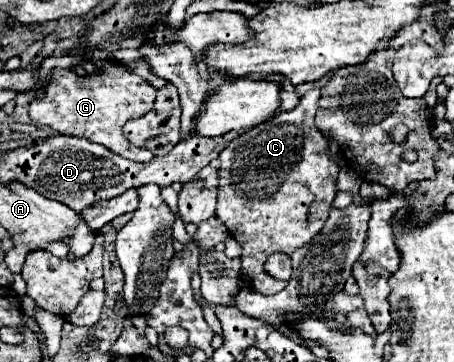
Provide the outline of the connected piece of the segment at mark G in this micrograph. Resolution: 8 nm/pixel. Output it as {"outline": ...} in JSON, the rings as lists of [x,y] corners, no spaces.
{"outline":[[[84,61],[72,69],[54,69],[52,81],[46,89],[46,97],[30,103],[30,119],[38,125],[46,125],[62,135],[80,135],[94,143],[104,145],[108,151],[130,159],[146,163],[154,155],[146,149],[130,145],[122,133],[126,121],[144,117],[156,99],[156,89],[136,73],[120,65],[110,65],[112,73],[100,73],[100,61]]]}

